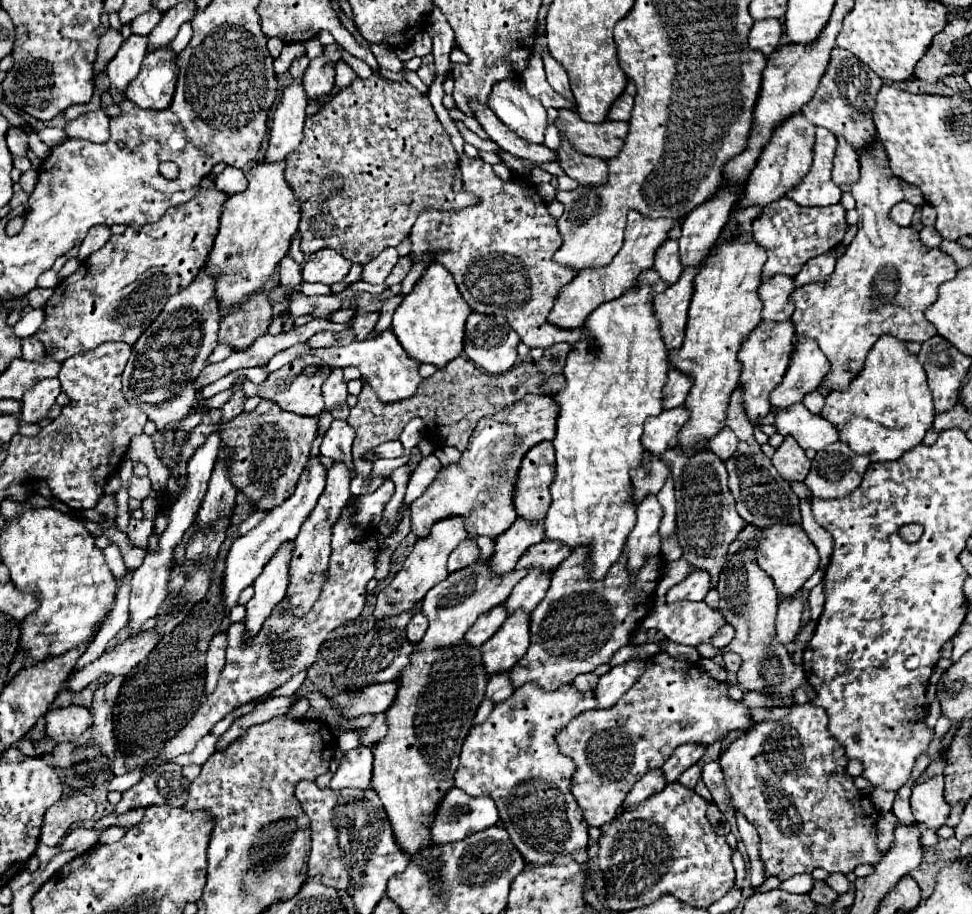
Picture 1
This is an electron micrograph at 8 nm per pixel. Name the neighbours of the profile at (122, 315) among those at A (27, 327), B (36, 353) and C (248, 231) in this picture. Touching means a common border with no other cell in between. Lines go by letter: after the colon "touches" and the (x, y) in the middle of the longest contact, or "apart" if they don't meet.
A: touches (41, 323)
B: touches (42, 343)
C: touches (217, 232)

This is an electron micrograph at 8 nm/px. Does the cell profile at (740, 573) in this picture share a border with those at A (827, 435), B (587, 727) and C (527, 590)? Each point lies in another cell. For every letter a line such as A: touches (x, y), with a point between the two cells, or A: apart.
A: apart
B: touches (769, 694)
C: apart

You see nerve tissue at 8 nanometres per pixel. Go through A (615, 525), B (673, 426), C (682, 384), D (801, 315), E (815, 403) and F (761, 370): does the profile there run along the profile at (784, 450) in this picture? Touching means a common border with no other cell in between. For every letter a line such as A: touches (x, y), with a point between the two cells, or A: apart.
A: apart
B: apart
C: apart
D: apart
E: apart
F: apart

